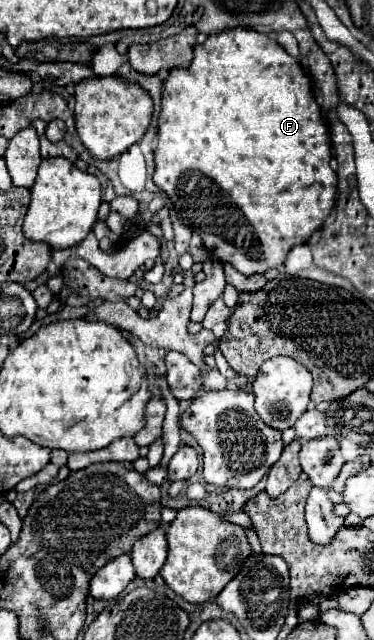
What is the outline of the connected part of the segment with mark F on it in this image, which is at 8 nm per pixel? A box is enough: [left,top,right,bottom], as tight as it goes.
[153,28,337,276]

